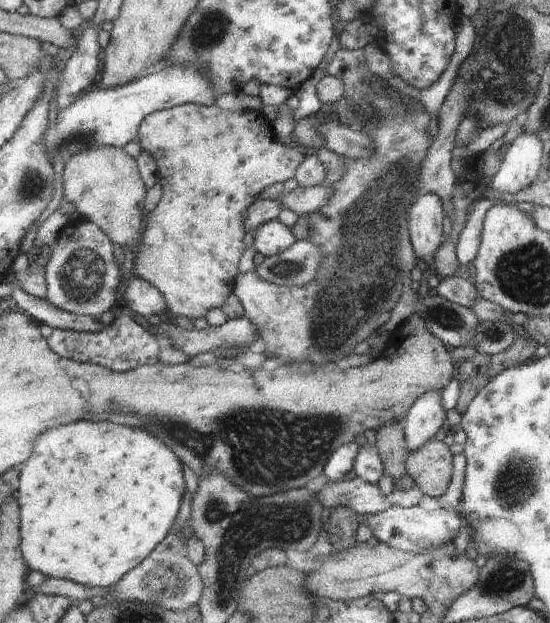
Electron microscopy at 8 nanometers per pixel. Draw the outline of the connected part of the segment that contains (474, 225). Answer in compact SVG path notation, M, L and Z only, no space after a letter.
M479 199L471 207L457 246L457 254L459 254L459 262L462 266L467 266L476 259L482 243L482 231L486 214L495 204L502 203L504 202L501 200L498 202L497 200Z

